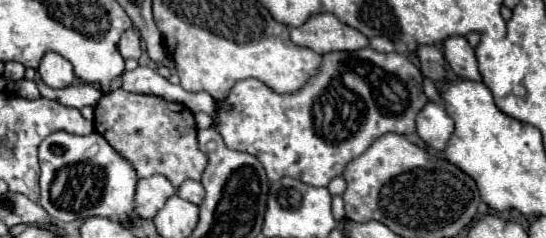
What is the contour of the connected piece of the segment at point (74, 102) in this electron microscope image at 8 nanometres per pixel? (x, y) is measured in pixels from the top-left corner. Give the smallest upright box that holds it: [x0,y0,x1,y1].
[37,80,101,108]

